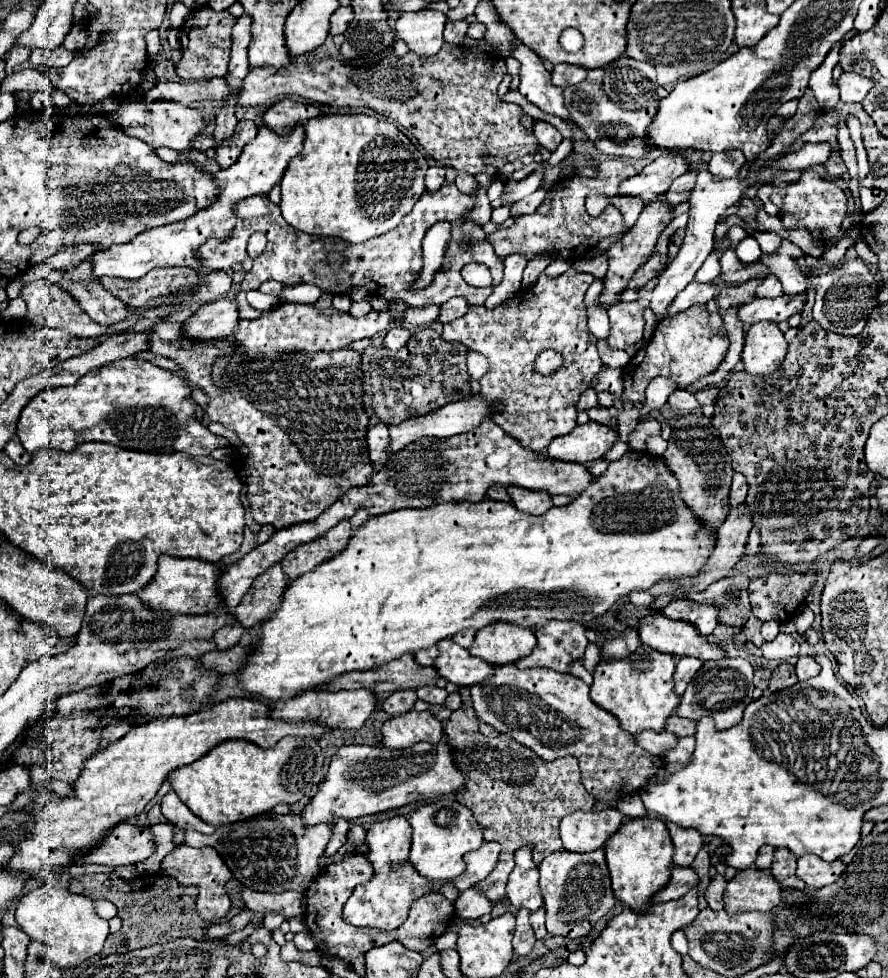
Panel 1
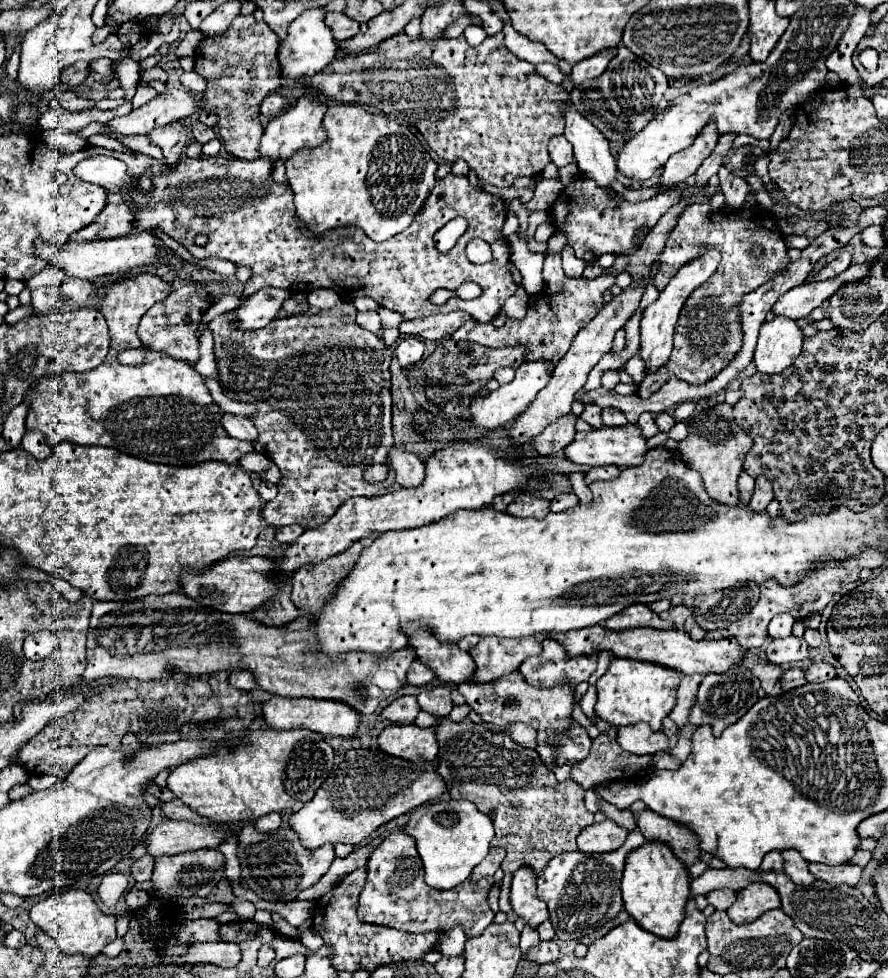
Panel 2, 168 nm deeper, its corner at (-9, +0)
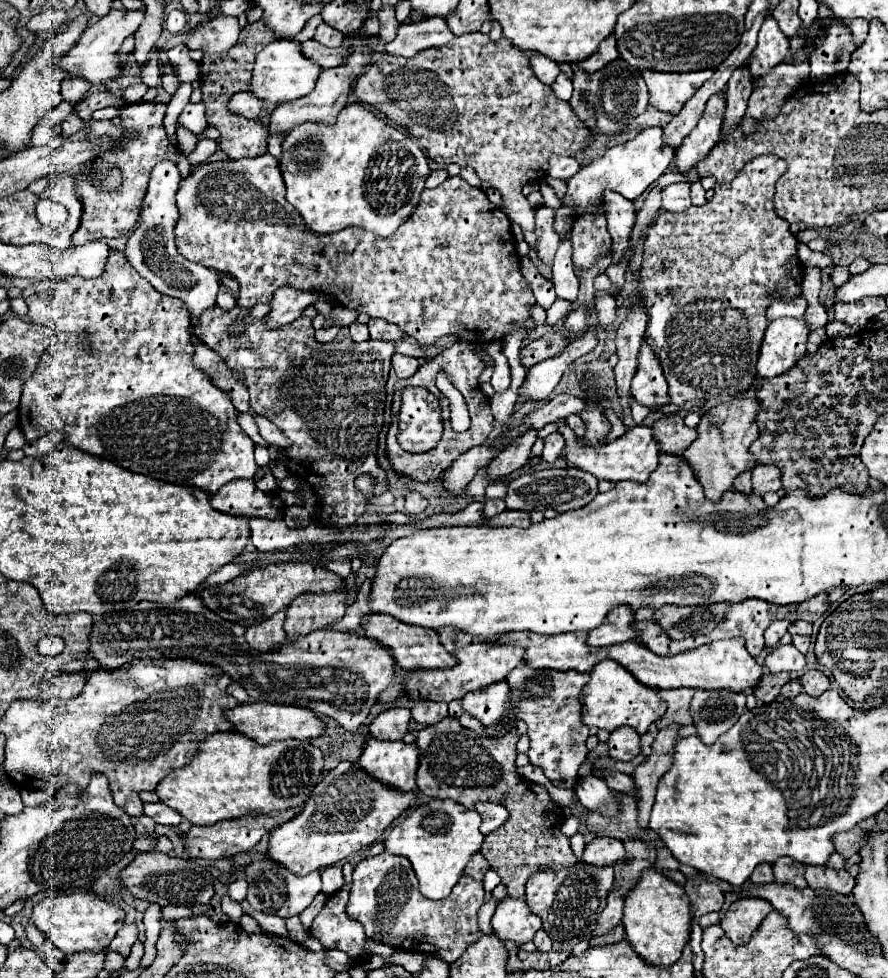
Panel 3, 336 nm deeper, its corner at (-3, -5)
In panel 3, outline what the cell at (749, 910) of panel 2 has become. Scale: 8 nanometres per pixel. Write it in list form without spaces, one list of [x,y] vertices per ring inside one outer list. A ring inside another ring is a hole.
[[[739,898],[735,900],[721,920],[721,928],[735,942],[743,944],[751,938],[763,918],[773,910],[767,900],[761,898]]]

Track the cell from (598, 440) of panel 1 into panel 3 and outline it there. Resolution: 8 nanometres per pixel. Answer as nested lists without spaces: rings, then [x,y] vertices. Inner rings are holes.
[[[559,424],[559,432],[565,438],[565,450],[563,450],[563,458],[569,466],[585,470],[589,474],[593,474],[597,480],[611,480],[611,482],[619,482],[619,480],[633,480],[633,482],[645,482],[649,478],[649,474],[657,468],[659,460],[659,446],[653,440],[653,432],[647,426],[631,426],[627,428],[627,432],[609,442],[609,444],[601,444],[599,448],[589,448],[585,444],[579,442],[579,438],[573,434],[573,430],[565,424]]]

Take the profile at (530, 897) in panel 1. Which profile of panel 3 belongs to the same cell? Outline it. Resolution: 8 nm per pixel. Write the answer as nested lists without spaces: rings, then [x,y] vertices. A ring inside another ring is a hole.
[[[505,896],[493,914],[491,926],[499,938],[507,942],[523,944],[533,940],[535,932],[541,928],[541,918],[527,908],[523,898],[519,900]]]

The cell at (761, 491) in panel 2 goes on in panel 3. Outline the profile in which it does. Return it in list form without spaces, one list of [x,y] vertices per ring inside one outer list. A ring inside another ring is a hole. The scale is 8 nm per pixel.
[[[755,466],[753,468],[753,492],[755,496],[763,496],[767,492],[777,492],[781,488],[781,474],[775,466]]]

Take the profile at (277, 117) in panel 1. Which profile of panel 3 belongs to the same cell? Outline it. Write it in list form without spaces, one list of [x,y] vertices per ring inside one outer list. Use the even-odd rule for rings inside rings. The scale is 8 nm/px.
[[[237,92],[231,98],[229,108],[235,110],[237,114],[241,114],[241,116],[253,118],[253,120],[259,120],[259,116],[263,114],[263,110],[259,106],[259,98],[255,98],[251,92]]]

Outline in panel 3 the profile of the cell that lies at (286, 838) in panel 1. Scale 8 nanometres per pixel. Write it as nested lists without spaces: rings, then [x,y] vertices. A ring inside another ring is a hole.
[[[267,854],[245,866],[245,880],[249,884],[247,902],[259,912],[275,914],[281,918],[301,914],[313,902],[313,898],[321,892],[321,870],[311,872],[307,876],[297,876],[297,874],[291,874],[291,870],[287,870],[285,866],[271,862]]]

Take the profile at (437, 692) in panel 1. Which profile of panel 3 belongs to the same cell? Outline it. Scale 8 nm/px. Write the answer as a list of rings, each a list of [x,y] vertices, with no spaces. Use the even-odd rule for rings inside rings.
[[[419,700],[411,708],[411,716],[415,722],[423,726],[431,726],[441,722],[447,716],[447,702],[431,702],[431,700]]]

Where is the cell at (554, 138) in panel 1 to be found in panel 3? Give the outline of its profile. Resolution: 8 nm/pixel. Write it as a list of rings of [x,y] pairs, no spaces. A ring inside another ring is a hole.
[[[553,154],[549,158],[549,176],[553,178],[559,178],[559,180],[569,180],[573,174],[579,172],[579,162],[573,158],[573,156],[559,156],[559,154]]]

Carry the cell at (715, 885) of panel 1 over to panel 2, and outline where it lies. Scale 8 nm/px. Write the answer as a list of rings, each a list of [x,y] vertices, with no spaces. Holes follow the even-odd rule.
[[[717,889],[717,891],[709,891],[705,897],[707,897],[709,905],[713,905],[715,909],[727,911],[733,905],[733,901],[735,901],[737,895],[731,889]]]

